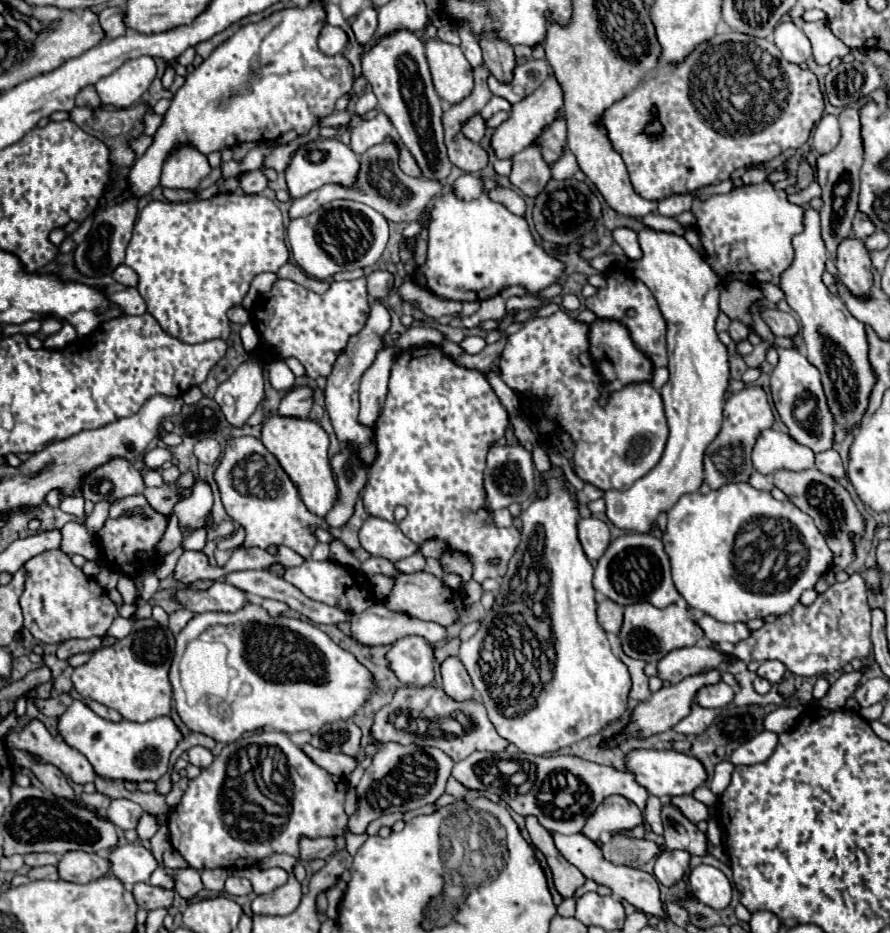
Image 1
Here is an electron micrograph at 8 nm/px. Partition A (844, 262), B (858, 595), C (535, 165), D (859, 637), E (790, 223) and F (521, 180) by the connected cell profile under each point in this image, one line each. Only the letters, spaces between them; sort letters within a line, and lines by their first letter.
A
B D
C F
E

